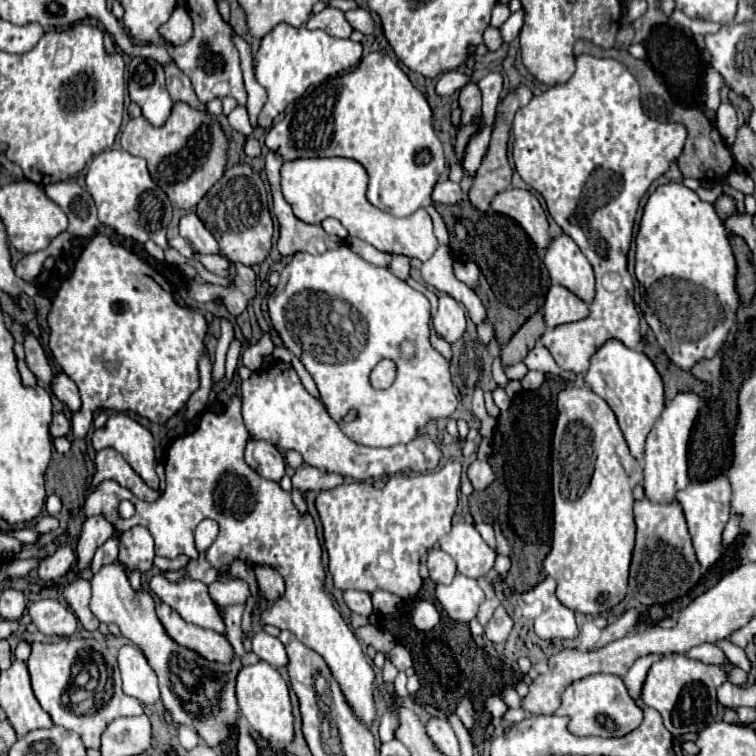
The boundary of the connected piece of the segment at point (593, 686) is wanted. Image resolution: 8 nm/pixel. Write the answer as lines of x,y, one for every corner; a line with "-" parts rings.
589,675
575,681
563,693
561,707
557,715
571,717
569,729
575,735
601,735
601,737
623,737
639,727
643,721
643,711
629,697
623,679
617,675

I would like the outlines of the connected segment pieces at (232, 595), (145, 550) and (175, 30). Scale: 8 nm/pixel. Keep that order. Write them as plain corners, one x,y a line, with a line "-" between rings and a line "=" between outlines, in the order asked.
229,579
229,581
217,581
209,585
209,593
215,603
219,605
245,605
245,601
251,597
251,589
247,581
241,579
=
133,527
125,533
121,533
121,549
119,549
119,563
127,567
127,571
133,571
135,567
143,573
151,569
153,565
153,539
145,527
=
177,7
171,19
161,27
161,35
167,37
173,45
183,45
193,35
193,21
185,7

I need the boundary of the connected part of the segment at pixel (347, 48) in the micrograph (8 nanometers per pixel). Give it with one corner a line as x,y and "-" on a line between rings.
287,23
275,25
259,43
255,53
255,79
267,89
267,103
259,113
259,127
267,129
285,111
290,103
297,101
310,86
319,86
327,79
353,69
361,59
361,45
351,39
337,39
325,31
309,31
307,27
291,27

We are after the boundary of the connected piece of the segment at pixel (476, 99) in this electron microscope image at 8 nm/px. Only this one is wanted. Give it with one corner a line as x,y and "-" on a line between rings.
467,83
461,91
459,91
459,105
463,109
463,117
461,117
461,127
467,125
471,119
475,119
477,115
481,115
481,91
475,83

